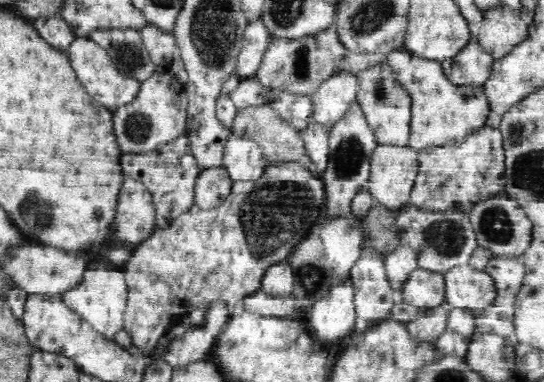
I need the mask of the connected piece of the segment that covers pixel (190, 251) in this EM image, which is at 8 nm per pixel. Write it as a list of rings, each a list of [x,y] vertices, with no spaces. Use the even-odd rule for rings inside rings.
[[[280,162],[269,163],[265,168],[263,175],[251,183],[233,183],[230,194],[225,201],[215,209],[204,210],[193,204],[187,213],[177,216],[168,226],[164,228],[156,227],[153,233],[145,238],[141,243],[132,249],[131,259],[125,262],[121,268],[128,285],[128,298],[126,299],[126,307],[124,312],[123,330],[132,334],[135,347],[139,347],[149,354],[155,349],[157,341],[167,333],[167,329],[171,323],[175,323],[175,317],[180,315],[189,315],[195,309],[204,309],[209,303],[217,298],[225,298],[229,311],[236,313],[242,310],[242,301],[245,296],[250,296],[254,291],[260,289],[262,277],[265,275],[266,269],[273,264],[279,264],[285,261],[290,251],[306,236],[315,231],[316,225],[323,211],[324,188],[322,180],[318,175],[314,174],[312,167],[302,166],[297,162]]]

